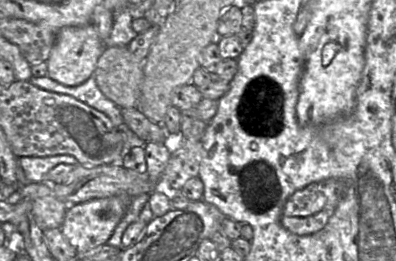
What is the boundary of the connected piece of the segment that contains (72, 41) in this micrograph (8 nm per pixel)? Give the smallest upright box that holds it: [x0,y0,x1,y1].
[47,22,105,86]

